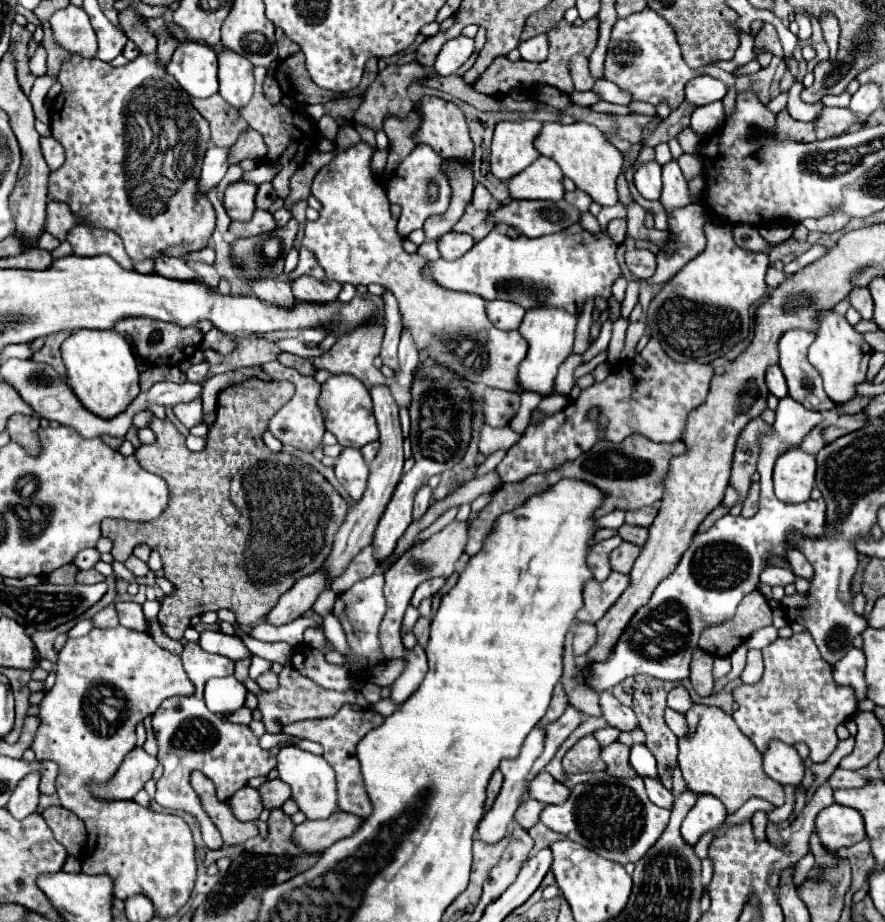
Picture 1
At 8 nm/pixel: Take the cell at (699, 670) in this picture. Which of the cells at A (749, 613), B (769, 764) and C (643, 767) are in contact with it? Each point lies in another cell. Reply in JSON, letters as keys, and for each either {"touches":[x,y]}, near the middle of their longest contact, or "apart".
{"A":{"touches":[706,650]},"B":"apart","C":"apart"}

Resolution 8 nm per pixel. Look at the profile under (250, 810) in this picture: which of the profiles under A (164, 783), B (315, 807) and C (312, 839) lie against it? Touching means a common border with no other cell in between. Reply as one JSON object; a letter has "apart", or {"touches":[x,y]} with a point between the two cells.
{"A":{"touches":[236,792]},"B":"apart","C":"apart"}

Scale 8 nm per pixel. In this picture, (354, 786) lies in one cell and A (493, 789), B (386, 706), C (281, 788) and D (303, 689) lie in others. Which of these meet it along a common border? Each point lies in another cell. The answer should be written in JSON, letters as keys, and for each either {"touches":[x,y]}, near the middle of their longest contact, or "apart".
{"A":"apart","B":{"touches":[377,713]},"C":"apart","D":{"touches":[315,718]}}

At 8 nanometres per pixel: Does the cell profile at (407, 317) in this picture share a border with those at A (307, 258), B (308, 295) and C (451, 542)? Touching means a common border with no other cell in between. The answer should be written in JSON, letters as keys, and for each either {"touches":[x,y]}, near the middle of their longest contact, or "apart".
{"A":{"touches":[315,259]},"B":{"touches":[334,279]},"C":"apart"}

